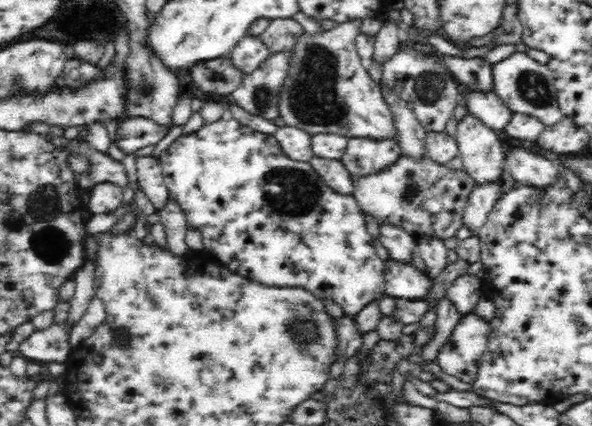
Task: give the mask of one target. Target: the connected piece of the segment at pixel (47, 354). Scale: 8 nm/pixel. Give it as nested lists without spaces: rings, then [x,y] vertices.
[[[63,323],[49,325],[42,331],[34,331],[18,344],[18,353],[27,361],[38,363],[62,363],[73,350]]]

